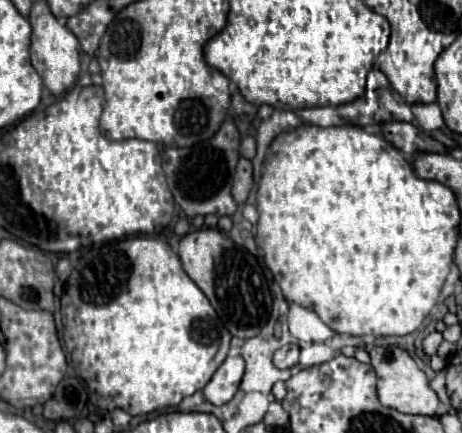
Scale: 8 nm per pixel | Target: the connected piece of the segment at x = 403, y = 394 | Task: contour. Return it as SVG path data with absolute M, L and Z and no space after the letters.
M375 346L371 352L371 364L377 372L377 392L379 392L379 402L383 406L395 408L403 414L421 414L421 416L435 416L439 412L439 398L431 390L429 380L425 372L415 364L411 354L399 346L393 346L393 358L391 358L391 348Z

